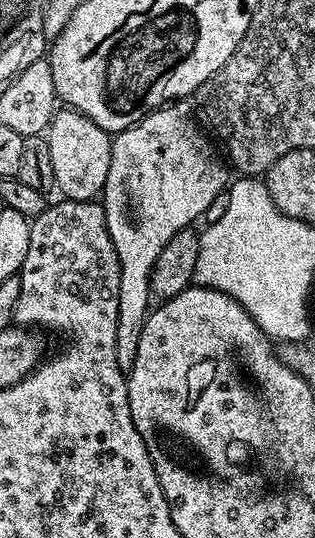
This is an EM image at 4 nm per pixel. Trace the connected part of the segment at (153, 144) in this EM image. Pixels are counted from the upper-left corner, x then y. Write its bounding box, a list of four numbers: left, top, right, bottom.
[103,104,231,371]

